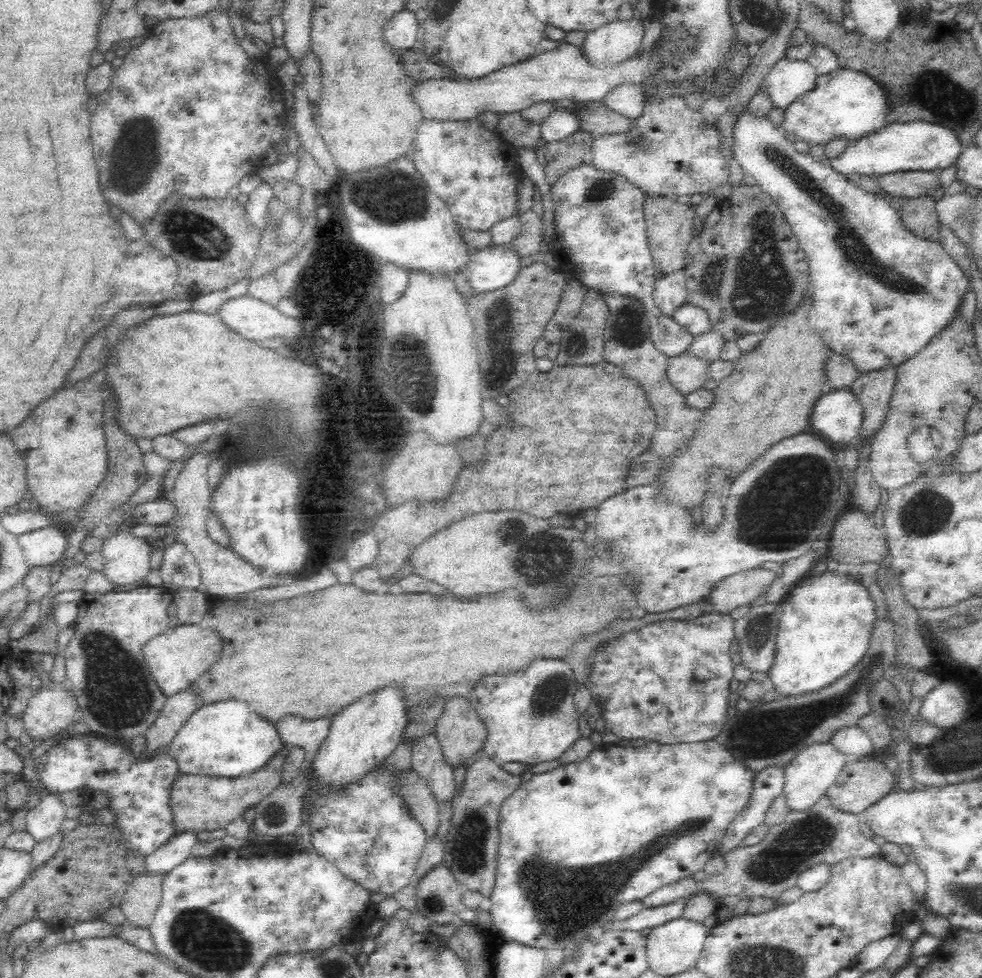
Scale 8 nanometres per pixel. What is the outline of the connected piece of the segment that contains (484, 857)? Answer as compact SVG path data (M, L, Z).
M486 755L476 762L470 762L465 771L462 788L451 800L452 814L441 865L450 870L463 889L480 892L487 904L494 892L498 874L500 808L504 800L520 787L522 778L518 774L508 774Z

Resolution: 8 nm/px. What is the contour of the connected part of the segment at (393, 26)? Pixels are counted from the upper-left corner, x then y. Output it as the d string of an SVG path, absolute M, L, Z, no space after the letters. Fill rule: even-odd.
M404 8L395 12L382 25L382 39L394 50L403 51L416 44L418 40L419 22L415 12Z

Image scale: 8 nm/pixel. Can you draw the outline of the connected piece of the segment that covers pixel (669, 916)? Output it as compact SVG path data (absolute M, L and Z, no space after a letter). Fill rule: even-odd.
M695 894L688 895L687 897L674 900L674 902L662 905L656 908L645 908L638 912L638 914L631 916L629 919L618 922L617 920L608 921L603 927L614 929L632 929L635 931L646 932L647 930L661 925L662 923L674 920L675 918L682 917L684 908L688 904L690 898L694 898Z

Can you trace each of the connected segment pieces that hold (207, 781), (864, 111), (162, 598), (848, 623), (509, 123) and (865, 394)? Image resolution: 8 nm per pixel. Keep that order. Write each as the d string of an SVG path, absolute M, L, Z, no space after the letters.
M288 749L282 755L270 759L263 767L250 775L237 778L194 775L182 773L175 781L171 794L175 832L225 829L236 817L242 817L250 806L258 804L283 783L283 762Z
M840 68L832 72L818 75L816 86L796 99L786 110L783 110L784 120L781 125L786 132L792 132L796 139L805 140L810 146L820 144L824 146L834 139L844 139L848 143L875 135L883 131L888 124L896 123L895 104L892 103L892 92L878 79L868 73L855 71L849 68Z
M164 584L102 594L84 591L78 602L78 616L72 623L74 635L62 648L62 652L65 657L66 680L75 692L79 710L82 712L81 723L86 731L114 741L131 741L138 735L145 735L152 722L157 720L167 696L154 682L143 648L148 640L169 629L167 624L171 617L167 608L172 599L172 589Z
M828 569L820 576L808 574L802 577L780 602L779 609L776 658L768 677L774 690L782 697L818 690L852 670L866 656L878 618L874 600L870 599L870 592L859 576L843 575Z
M519 112L517 114L499 114L497 132L508 143L518 147L544 148L548 141L542 137L541 124L526 120Z
M886 368L858 375L852 384L845 387L860 403L863 421L852 443L856 449L862 448L880 430L887 412L889 400L896 380L896 368Z

